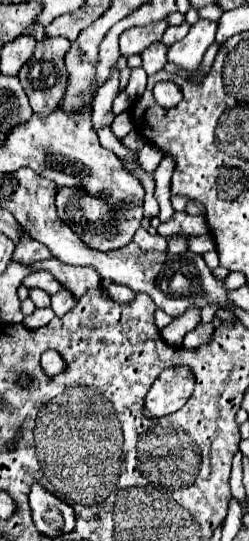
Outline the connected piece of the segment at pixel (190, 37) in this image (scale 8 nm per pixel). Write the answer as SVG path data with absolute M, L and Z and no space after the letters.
M200 18L190 28L186 38L182 38L180 42L174 42L170 46L168 62L174 62L176 66L186 68L186 70L196 70L202 62L202 56L204 56L206 48L214 42L216 28L218 28L218 22Z

